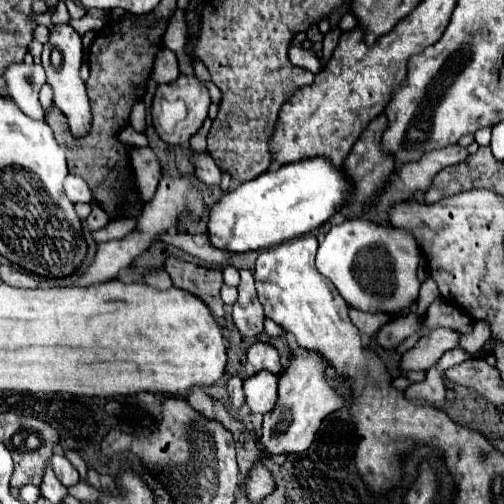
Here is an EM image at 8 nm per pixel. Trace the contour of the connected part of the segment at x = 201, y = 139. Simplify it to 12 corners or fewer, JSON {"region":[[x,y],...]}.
{"region":[[204,121],[190,139],[194,151],[206,153],[206,135],[212,121]]}

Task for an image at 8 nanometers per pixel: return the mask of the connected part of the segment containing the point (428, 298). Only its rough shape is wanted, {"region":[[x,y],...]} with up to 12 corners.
{"region":[[428,277],[418,295],[418,313],[438,297],[436,283]]}

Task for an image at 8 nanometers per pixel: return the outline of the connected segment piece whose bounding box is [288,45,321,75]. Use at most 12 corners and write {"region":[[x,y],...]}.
{"region":[[301,45],[290,47],[290,61],[316,75],[321,70],[316,54]]}

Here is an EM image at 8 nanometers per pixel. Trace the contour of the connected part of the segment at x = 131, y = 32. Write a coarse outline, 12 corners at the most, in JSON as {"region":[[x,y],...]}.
{"region":[[108,21],[90,47],[92,127],[44,113],[70,173],[110,219],[144,207],[118,135],[164,31]]}

